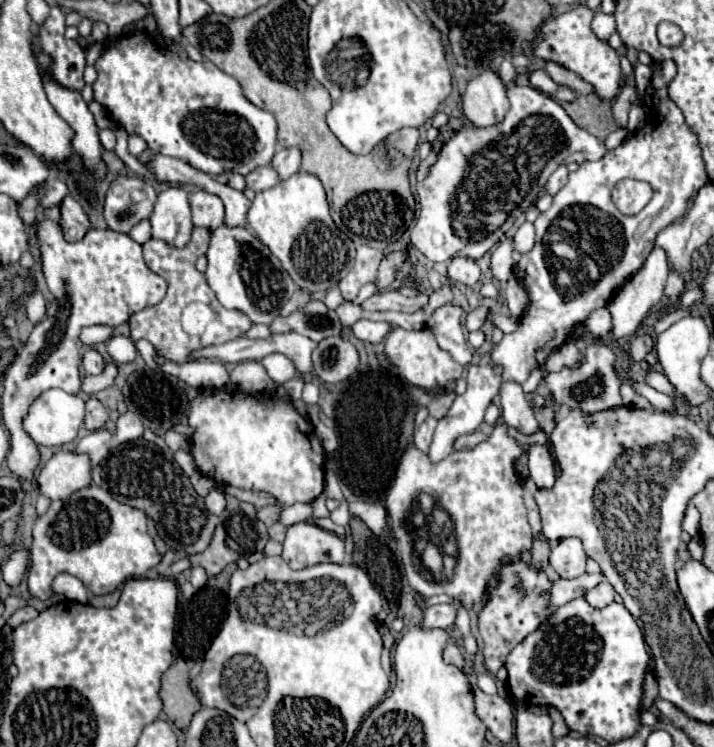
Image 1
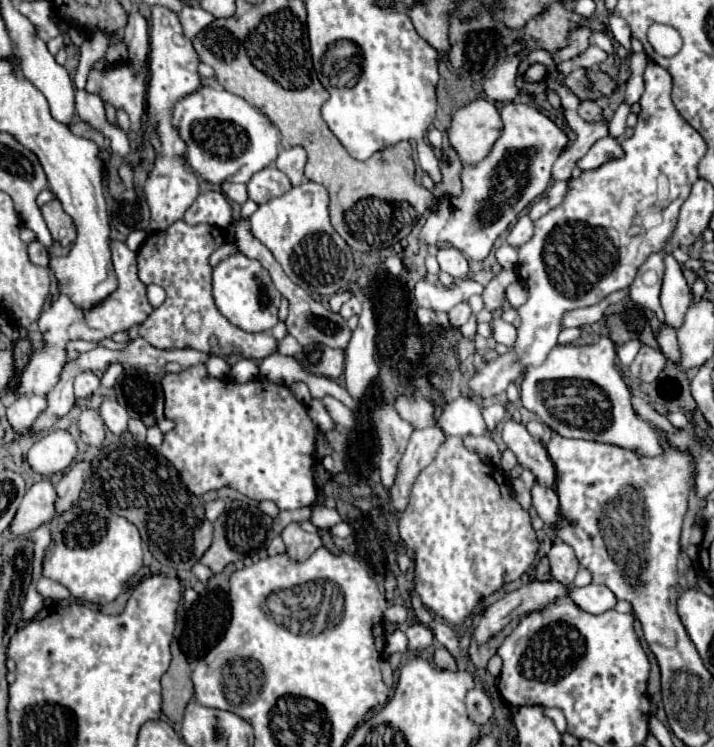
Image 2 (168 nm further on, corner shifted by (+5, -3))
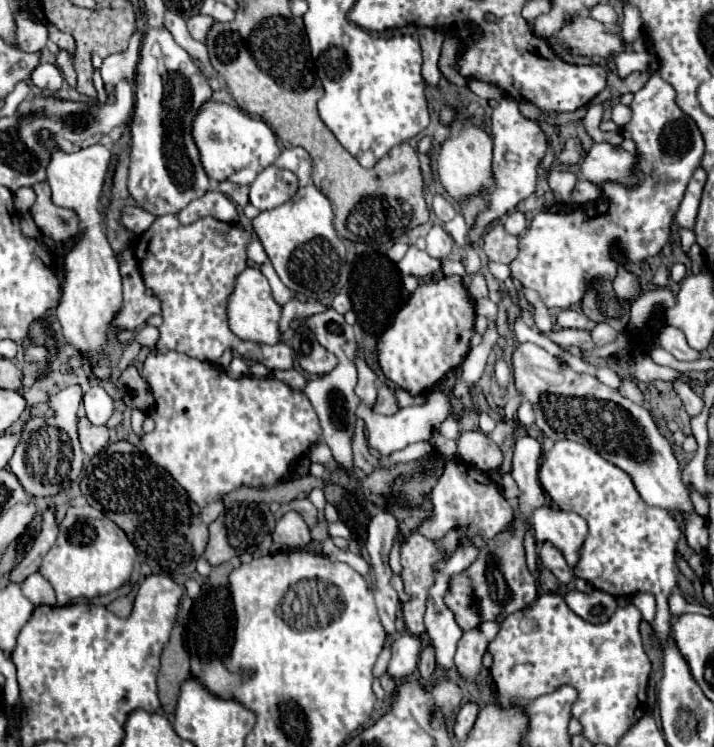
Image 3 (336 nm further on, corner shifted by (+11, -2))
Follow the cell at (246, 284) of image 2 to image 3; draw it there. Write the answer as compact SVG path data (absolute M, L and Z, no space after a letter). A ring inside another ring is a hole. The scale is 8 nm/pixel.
M245 268L241 274L237 274L233 292L227 298L227 320L229 320L229 328L233 330L233 334L237 334L241 340L277 344L281 340L279 316L281 316L281 308L273 300L269 282L261 274L261 270L259 268Z

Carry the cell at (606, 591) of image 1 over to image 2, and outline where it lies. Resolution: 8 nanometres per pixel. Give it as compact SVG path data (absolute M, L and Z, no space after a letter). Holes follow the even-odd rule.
M587 585L587 587L571 587L569 597L587 613L599 615L617 605L615 595L603 585Z

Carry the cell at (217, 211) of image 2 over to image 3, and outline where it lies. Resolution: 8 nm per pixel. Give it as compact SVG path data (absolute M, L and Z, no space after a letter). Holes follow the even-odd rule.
M207 192L205 196L193 200L189 206L185 206L177 214L181 224L191 224L203 216L211 216L211 218L217 218L217 220L229 222L229 224L237 222L235 204L227 196L223 196L221 192Z

